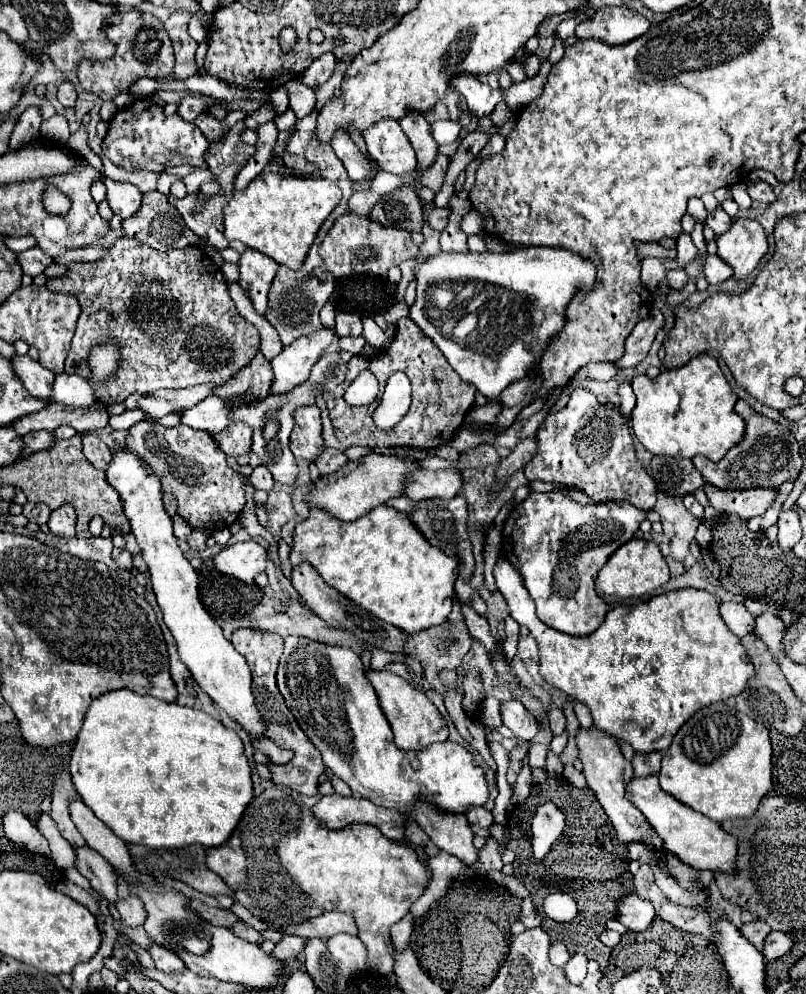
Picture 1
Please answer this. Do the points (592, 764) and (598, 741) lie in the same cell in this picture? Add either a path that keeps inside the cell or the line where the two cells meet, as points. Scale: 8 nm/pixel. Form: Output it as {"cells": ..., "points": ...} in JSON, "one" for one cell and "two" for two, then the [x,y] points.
{"cells":"one","points":[[594,753]]}

